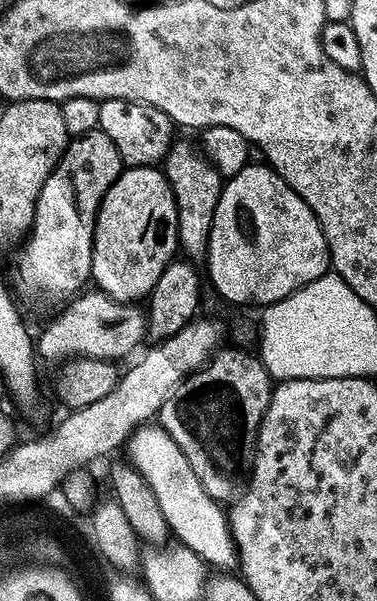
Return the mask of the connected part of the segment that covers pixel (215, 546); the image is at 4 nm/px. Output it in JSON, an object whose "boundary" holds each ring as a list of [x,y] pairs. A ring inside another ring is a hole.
{"boundary":[[[143,426],[131,433],[124,445],[124,452],[130,455],[127,456],[129,463],[133,464],[134,469],[148,482],[148,486],[152,488],[152,494],[156,494],[156,502],[160,502],[160,510],[164,510],[164,518],[168,522],[171,533],[175,537],[178,535],[179,541],[177,540],[177,543],[183,548],[192,549],[196,555],[202,558],[203,563],[211,569],[237,569],[239,567],[238,547],[234,545],[234,536],[230,533],[230,524],[223,505],[219,501],[213,500],[204,490],[204,486],[198,484],[198,481],[188,471],[186,459],[181,454],[170,456],[171,449],[166,447],[166,445],[170,444],[170,435],[160,426],[154,427],[155,429],[150,427],[154,426]],[[157,440],[164,444],[167,449],[162,448],[157,452]]]}

